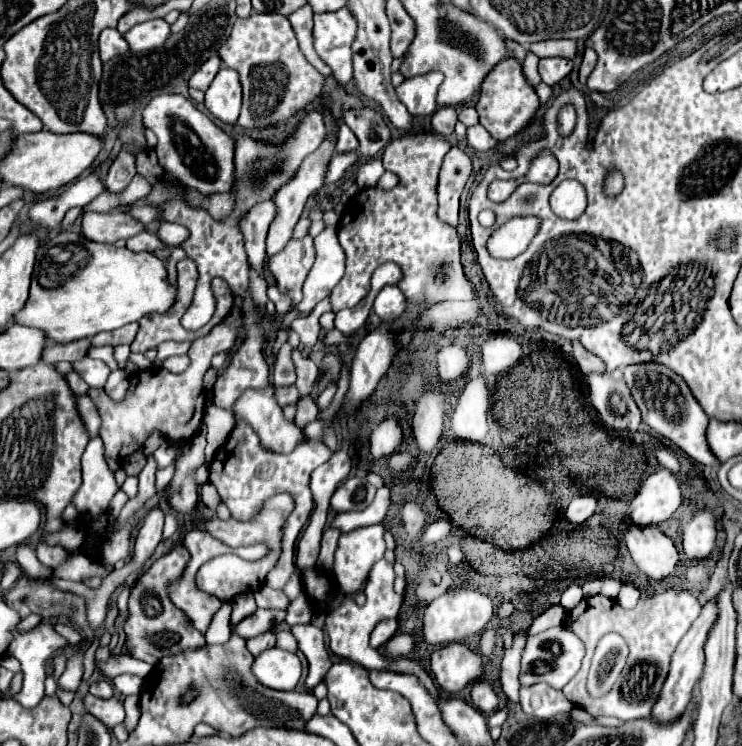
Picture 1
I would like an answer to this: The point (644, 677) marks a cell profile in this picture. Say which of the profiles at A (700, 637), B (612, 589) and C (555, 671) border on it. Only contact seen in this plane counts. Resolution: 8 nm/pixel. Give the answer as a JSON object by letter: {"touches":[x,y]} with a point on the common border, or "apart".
{"A":{"touches":[670,660]},"B":{"touches":[606,596]},"C":{"touches":[583,655]}}

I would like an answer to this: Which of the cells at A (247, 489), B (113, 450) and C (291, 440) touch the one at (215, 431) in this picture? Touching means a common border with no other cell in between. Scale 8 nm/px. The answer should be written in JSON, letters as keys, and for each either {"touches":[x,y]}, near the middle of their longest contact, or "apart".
{"A":{"touches":[229,434]},"B":{"touches":[204,412]},"C":{"touches":[232,415]}}

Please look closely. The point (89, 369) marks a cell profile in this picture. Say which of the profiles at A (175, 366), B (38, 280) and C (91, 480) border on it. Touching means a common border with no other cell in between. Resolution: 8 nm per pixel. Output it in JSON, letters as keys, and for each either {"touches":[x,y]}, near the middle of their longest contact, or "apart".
{"A":"apart","B":"apart","C":"apart"}

